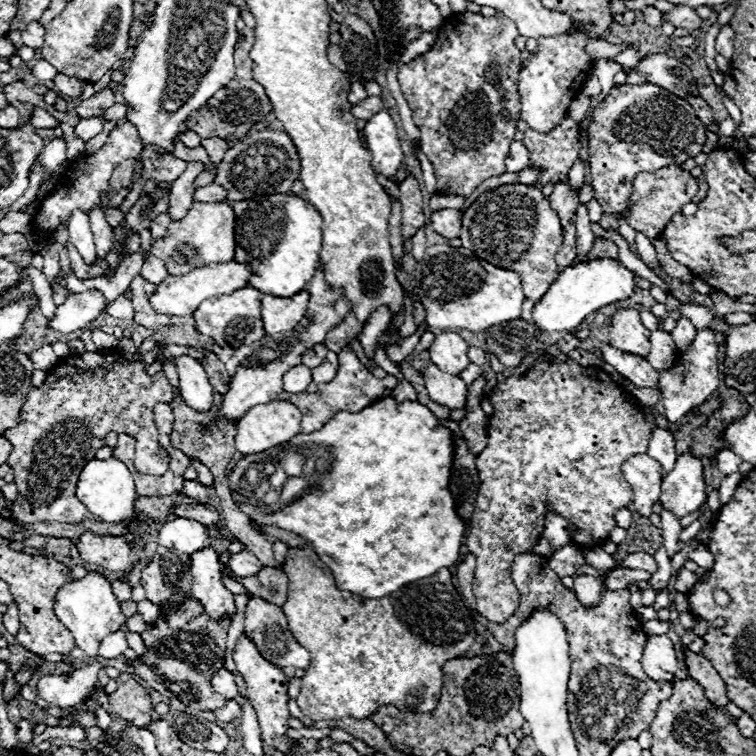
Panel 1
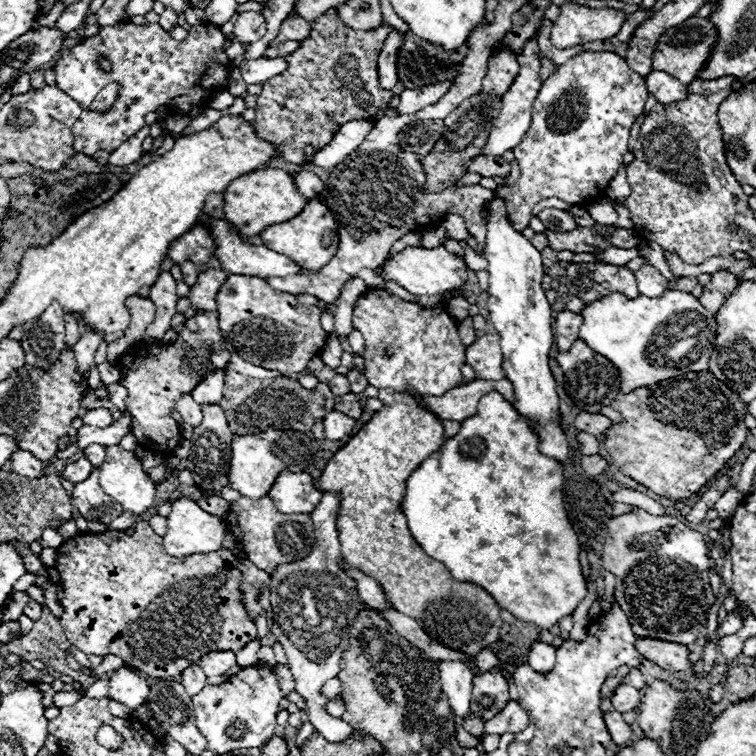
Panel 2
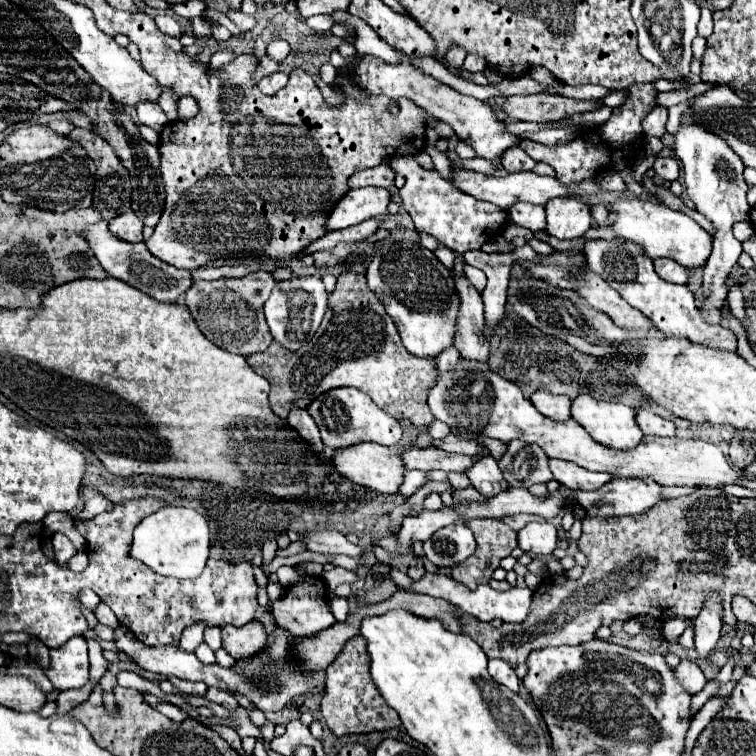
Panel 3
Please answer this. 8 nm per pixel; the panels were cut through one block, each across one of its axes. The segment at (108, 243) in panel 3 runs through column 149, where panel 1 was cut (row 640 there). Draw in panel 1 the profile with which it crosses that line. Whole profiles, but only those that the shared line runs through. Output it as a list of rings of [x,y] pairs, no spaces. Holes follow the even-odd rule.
[[[258,596],[248,598],[246,602],[246,612],[244,612],[244,634],[254,642],[254,646],[258,646],[258,652],[268,660],[274,662],[276,666],[284,668],[284,666],[296,666],[296,668],[306,668],[310,662],[310,654],[306,648],[298,646],[298,642],[294,640],[292,632],[288,630],[288,620],[282,612],[280,606],[270,604]]]

